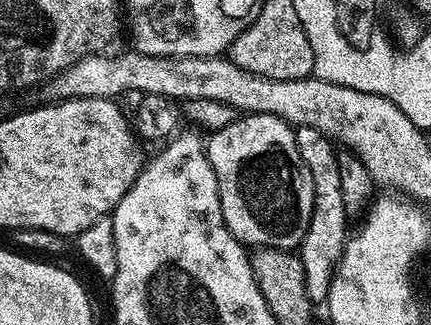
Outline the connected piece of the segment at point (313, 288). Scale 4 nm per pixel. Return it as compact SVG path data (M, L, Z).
M300 126L295 130L297 152L301 152L301 160L305 160L305 168L309 168L309 176L313 176L313 212L311 223L297 247L301 264L305 268L305 292L312 304L326 303L331 281L343 247L347 245L349 216L345 212L345 204L341 200L341 176L337 176L336 147L327 135L317 132L317 128Z

